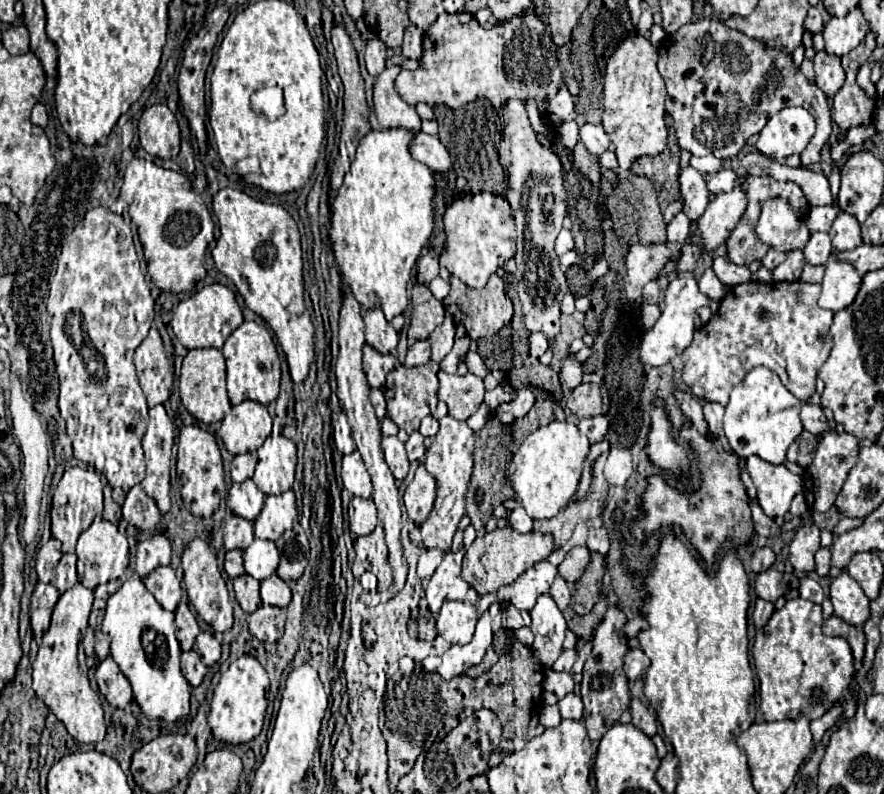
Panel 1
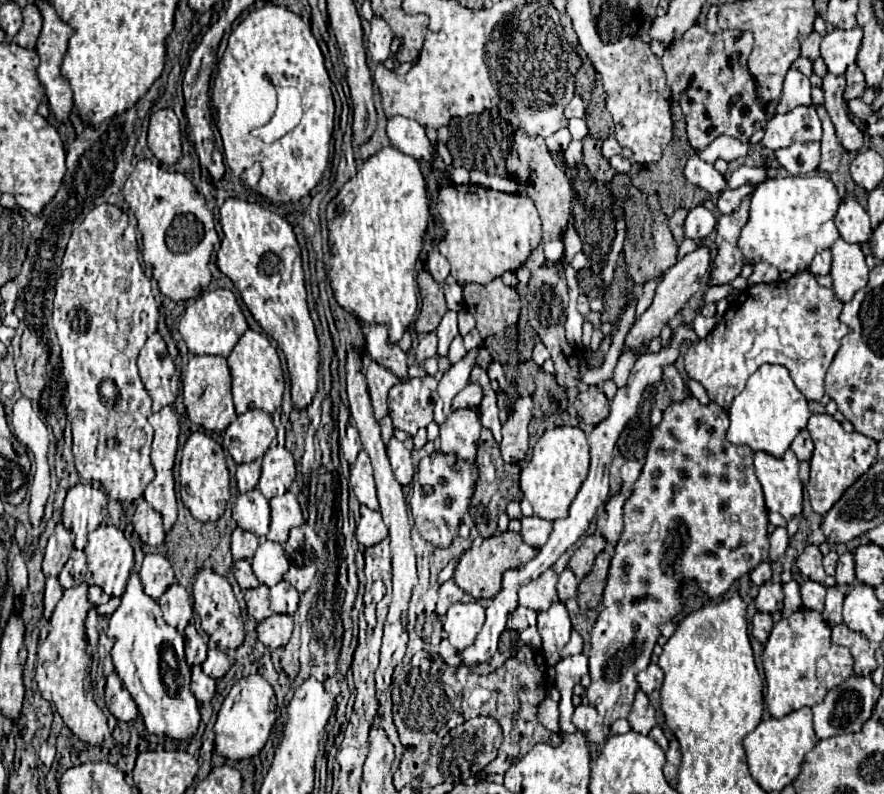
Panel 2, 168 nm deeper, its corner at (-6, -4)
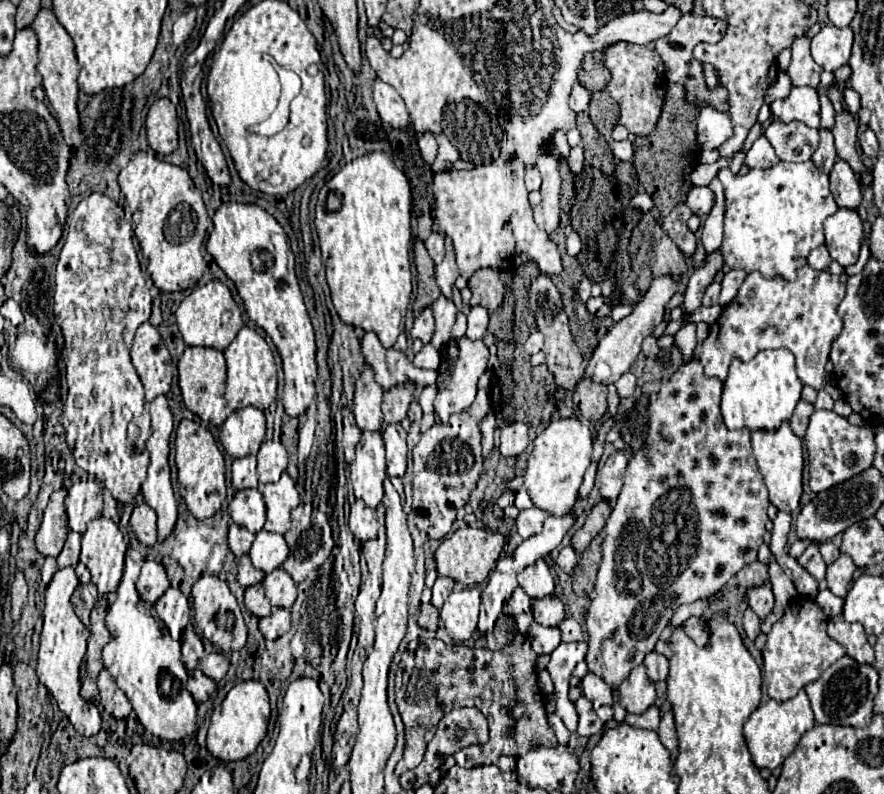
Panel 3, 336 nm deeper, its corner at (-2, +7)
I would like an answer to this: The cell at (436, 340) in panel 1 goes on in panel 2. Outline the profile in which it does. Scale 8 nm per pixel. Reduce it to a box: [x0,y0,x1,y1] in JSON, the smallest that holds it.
[438,311,458,355]

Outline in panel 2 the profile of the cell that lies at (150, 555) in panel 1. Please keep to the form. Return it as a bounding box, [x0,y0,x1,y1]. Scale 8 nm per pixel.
[140,553,174,601]

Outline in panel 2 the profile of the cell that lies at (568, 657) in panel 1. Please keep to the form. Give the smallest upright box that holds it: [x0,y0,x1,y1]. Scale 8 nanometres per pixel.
[556,653,588,733]

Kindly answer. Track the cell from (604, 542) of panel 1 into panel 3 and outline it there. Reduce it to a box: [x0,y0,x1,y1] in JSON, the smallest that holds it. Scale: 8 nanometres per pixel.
[600,452,626,506]

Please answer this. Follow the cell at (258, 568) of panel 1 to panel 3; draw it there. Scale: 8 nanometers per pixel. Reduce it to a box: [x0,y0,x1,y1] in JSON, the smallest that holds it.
[250,530,290,574]

